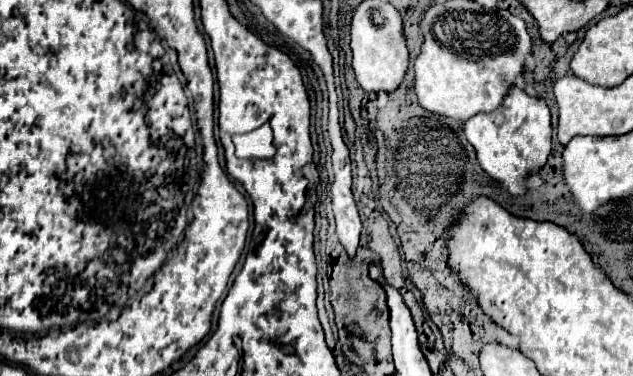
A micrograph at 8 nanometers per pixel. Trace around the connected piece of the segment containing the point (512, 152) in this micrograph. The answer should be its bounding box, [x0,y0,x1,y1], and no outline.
[465,86,551,194]

